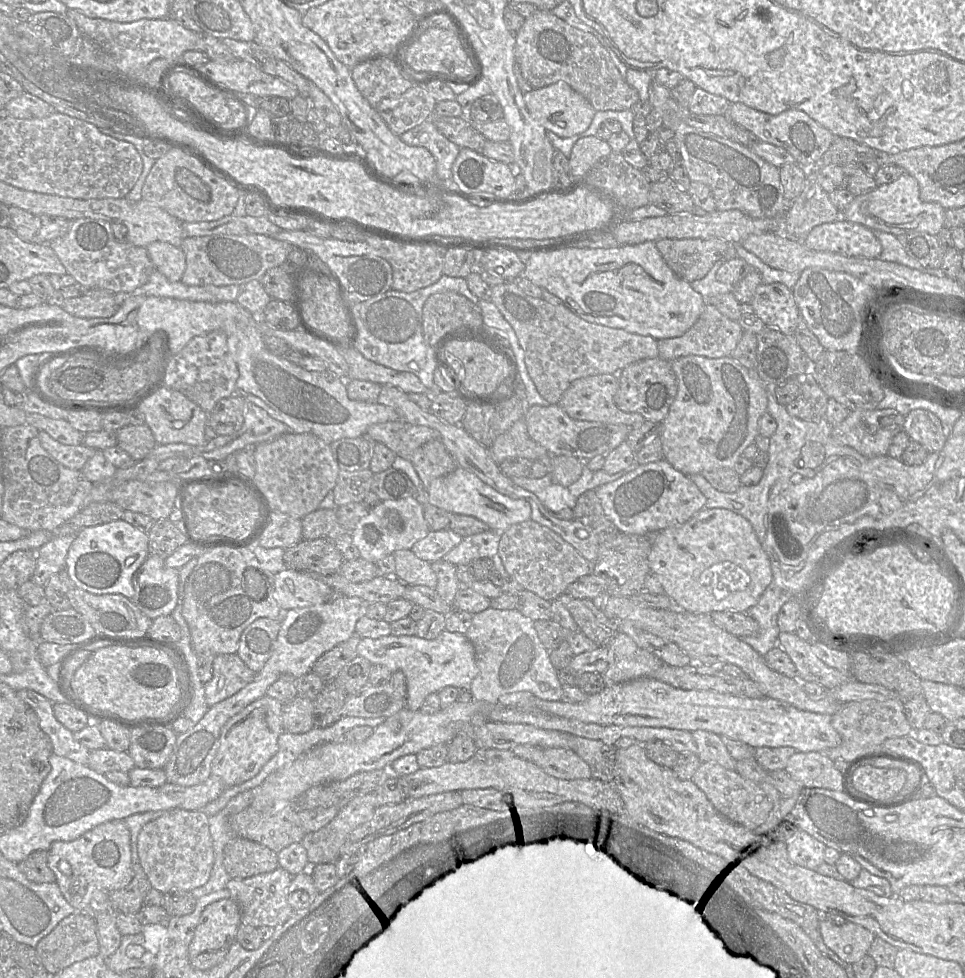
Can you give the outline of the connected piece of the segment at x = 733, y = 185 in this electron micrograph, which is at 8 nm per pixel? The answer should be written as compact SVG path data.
M654 79L649 86L649 101L654 110L657 110L661 114L663 125L674 131L675 136L672 140L676 142L681 152L682 166L686 170L690 180L701 182L711 189L716 210L737 209L752 218L773 218L782 216L786 212L788 202L783 195L779 168L756 155L748 146L712 133L705 133L686 124L678 116L678 103L672 98L670 90Z

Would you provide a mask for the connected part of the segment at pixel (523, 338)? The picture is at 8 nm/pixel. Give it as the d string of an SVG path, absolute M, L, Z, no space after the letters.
M516 281L492 286L491 301L513 327L524 352L530 378L539 394L550 404L557 404L563 392L577 379L600 374L616 375L632 363L658 357L658 345L655 338L588 322L571 311L564 303L552 305L543 298L529 296L517 285Z

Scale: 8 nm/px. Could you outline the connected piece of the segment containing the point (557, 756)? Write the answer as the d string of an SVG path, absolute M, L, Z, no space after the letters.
M569 748L540 749L540 757L534 763L560 779L572 780L592 776L589 765Z

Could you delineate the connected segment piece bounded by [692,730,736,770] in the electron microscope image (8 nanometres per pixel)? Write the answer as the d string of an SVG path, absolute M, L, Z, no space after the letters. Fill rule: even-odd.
M706 730L692 731L692 735L702 762L717 763L729 770L736 769L736 760L731 757L719 735Z

